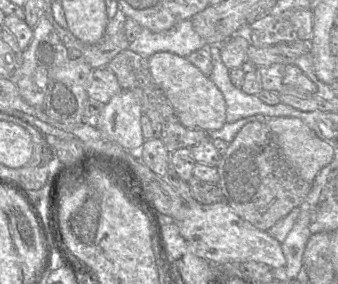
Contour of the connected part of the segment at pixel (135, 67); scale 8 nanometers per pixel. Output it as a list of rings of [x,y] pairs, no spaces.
[[[126,49],[118,53],[108,63],[107,68],[116,75],[122,89],[129,90],[138,97],[143,115],[146,115],[151,121],[154,138],[160,139],[170,153],[179,148],[191,148],[208,137],[207,131],[185,127],[179,121],[169,100],[152,78],[148,58]]]

